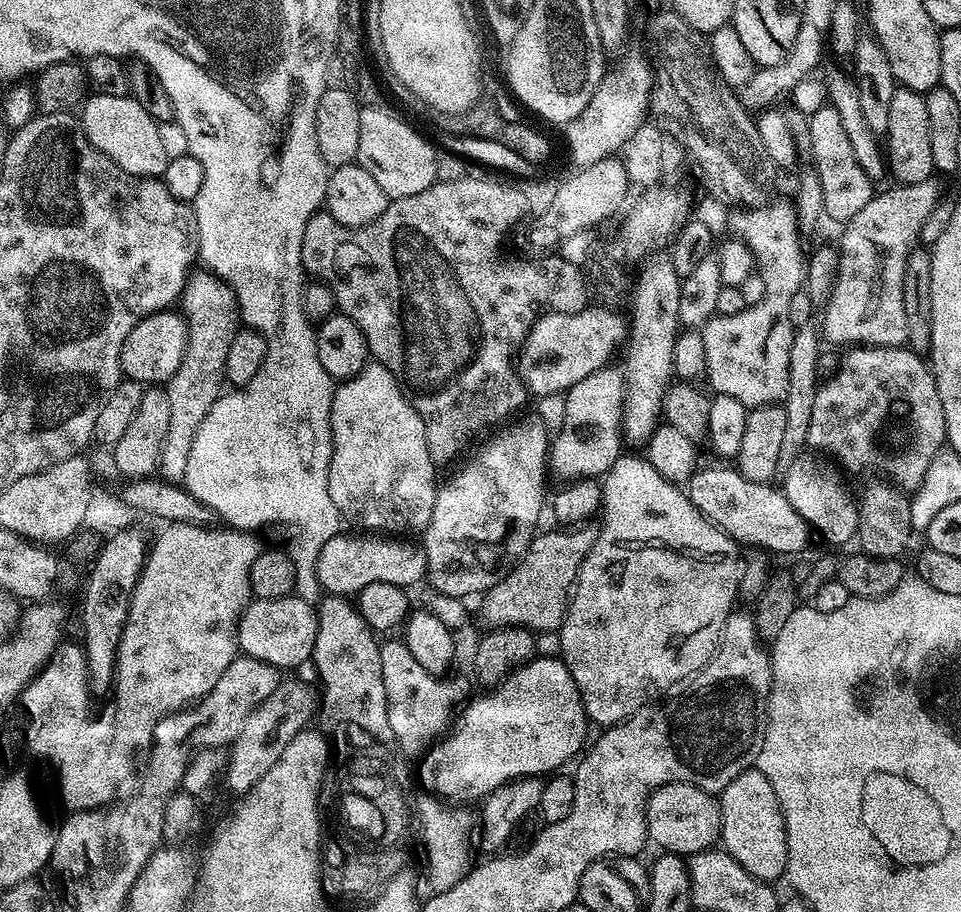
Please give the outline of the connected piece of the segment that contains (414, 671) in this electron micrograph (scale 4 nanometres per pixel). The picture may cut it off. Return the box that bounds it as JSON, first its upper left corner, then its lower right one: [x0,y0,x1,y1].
[380,639,473,739]

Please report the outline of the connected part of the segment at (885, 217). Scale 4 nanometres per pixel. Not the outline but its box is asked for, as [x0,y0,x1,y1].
[822,178,938,348]

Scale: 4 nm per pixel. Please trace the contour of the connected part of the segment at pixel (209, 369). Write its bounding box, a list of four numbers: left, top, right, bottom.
[158,271,242,484]

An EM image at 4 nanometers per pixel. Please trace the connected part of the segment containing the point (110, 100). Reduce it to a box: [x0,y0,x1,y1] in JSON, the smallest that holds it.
[82,94,170,177]

